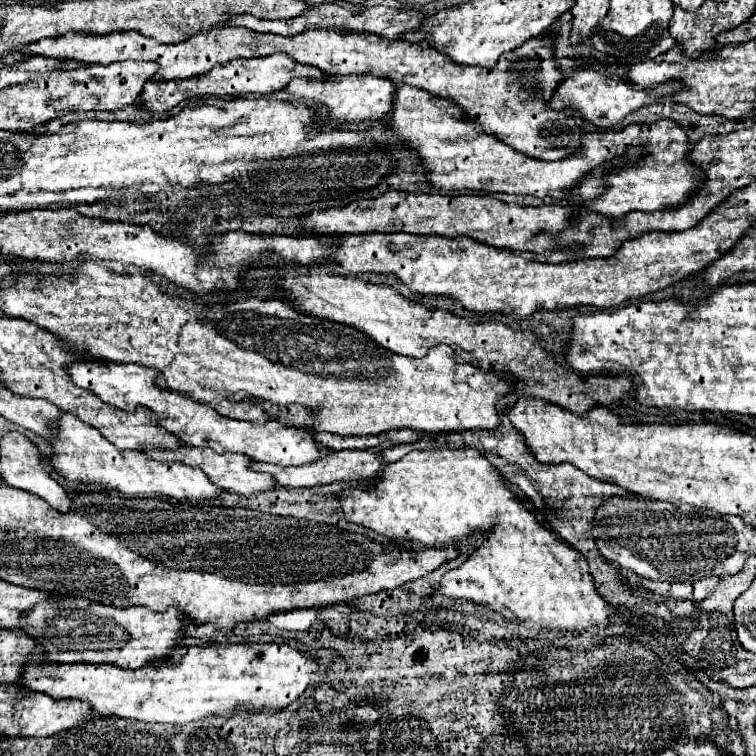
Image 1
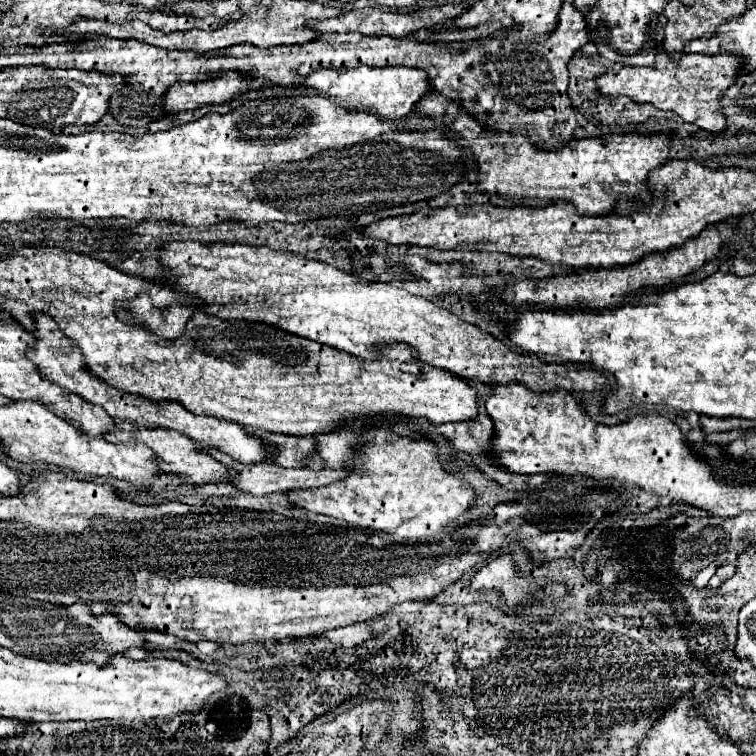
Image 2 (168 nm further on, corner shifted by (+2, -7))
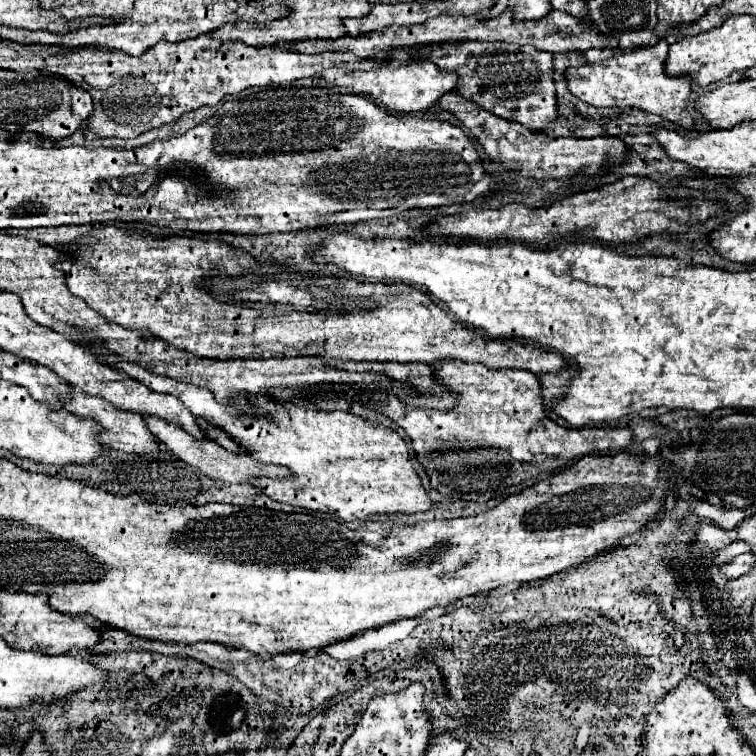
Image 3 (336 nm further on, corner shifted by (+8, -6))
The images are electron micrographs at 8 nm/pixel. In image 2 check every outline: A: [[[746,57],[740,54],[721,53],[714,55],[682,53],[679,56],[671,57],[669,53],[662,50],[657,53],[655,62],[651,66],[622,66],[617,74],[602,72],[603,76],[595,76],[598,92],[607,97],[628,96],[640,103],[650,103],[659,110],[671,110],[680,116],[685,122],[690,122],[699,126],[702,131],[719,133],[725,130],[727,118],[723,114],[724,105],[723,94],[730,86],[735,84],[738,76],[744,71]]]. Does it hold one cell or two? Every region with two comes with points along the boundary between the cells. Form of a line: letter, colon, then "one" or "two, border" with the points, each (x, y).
A: one

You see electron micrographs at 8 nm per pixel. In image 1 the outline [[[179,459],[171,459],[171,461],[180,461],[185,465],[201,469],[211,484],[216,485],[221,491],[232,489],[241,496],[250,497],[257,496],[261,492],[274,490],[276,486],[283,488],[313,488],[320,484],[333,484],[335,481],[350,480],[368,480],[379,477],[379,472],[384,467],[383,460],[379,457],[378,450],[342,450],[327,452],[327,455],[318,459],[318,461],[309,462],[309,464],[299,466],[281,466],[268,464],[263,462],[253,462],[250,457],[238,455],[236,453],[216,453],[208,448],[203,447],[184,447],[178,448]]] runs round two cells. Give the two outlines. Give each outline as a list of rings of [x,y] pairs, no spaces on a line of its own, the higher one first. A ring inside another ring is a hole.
[[[184,447],[178,448],[179,459],[171,459],[171,461],[180,461],[185,465],[201,469],[211,484],[216,485],[221,491],[232,489],[241,496],[250,497],[257,496],[261,492],[274,490],[276,488],[275,480],[266,472],[257,472],[252,469],[254,462],[250,457],[238,455],[236,453],[216,453],[208,448],[203,447]]]
[[[342,450],[327,452],[318,461],[299,466],[281,466],[263,462],[254,462],[252,469],[266,472],[275,480],[276,486],[283,488],[313,488],[320,484],[333,484],[335,481],[368,480],[379,477],[384,467],[378,450]]]

